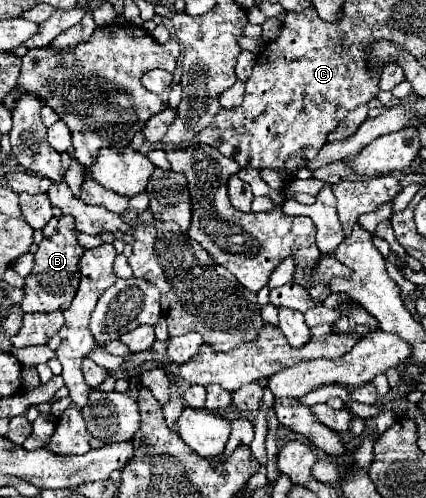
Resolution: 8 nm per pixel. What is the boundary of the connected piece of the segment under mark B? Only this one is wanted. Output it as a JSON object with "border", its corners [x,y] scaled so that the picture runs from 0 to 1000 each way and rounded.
{"border":[[[155,432],[122,436],[99,464],[103,464],[103,480],[89,492],[89,504],[80,508],[80,540],[56,568],[56,588],[61,588],[52,604],[56,629],[150,624],[164,616],[183,580],[183,516],[192,512],[197,500],[178,488],[174,476],[178,456],[169,436]]]}

